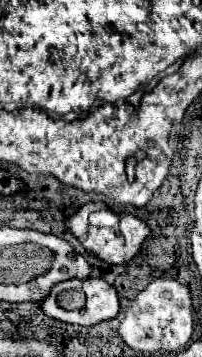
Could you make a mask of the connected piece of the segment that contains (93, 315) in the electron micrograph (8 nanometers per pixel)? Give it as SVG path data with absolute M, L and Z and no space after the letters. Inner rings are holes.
M95 277L85 279L85 281L69 279L69 281L63 281L63 283L57 283L51 289L49 297L45 297L45 301L41 303L41 309L45 311L45 315L49 315L53 319L59 319L63 323L75 323L75 325L91 327L91 325L97 325L101 321L109 321L109 319L117 317L119 295L117 295L117 289L113 285L109 285L107 281L101 281L101 279L95 279ZM77 283L81 283L83 293L87 295L85 307L77 309L77 311L61 309L59 303L57 303L57 297L63 291L77 289Z

